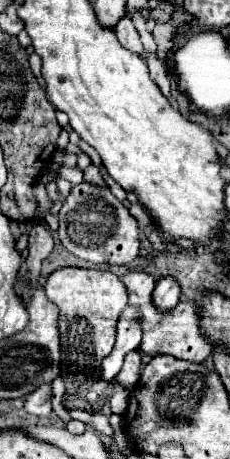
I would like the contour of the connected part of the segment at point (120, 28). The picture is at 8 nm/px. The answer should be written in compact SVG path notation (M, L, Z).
M123 17L115 25L115 33L117 33L117 37L119 37L119 41L121 41L123 47L131 49L133 53L141 53L143 45L139 41L139 33L137 33L137 29L135 29L135 25L133 25L133 21L129 17Z

